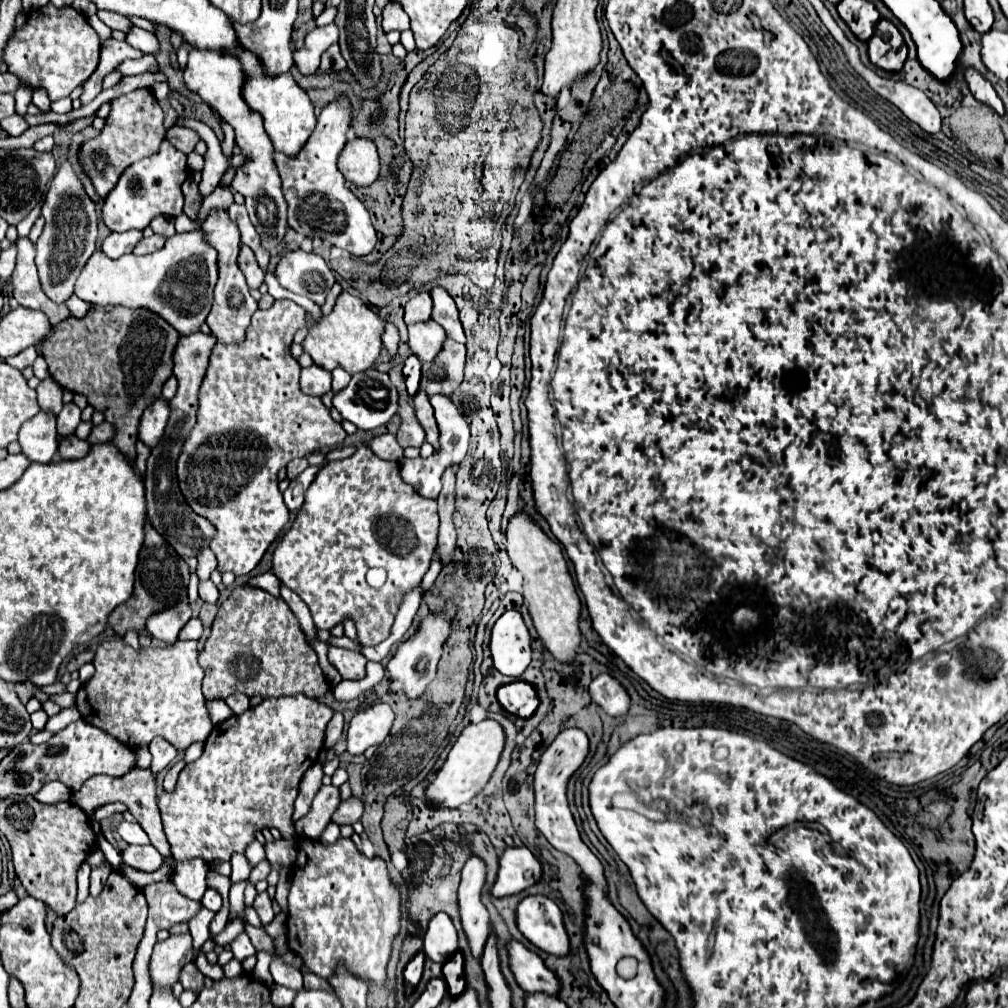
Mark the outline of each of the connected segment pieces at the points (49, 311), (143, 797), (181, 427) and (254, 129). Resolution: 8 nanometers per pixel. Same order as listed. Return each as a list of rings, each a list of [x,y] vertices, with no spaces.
[[[18,238],[16,240],[16,250],[18,250],[18,258],[16,258],[16,270],[12,274],[12,288],[14,288],[14,298],[18,300],[20,306],[32,308],[32,310],[42,310],[50,324],[56,326],[58,322],[62,322],[64,318],[70,316],[68,308],[64,304],[56,304],[50,302],[50,298],[46,298],[42,286],[40,286],[40,278],[36,272],[36,264],[34,264],[34,244],[30,242],[30,238]]]
[[[136,766],[120,778],[116,778],[116,776],[92,776],[82,784],[82,788],[78,792],[72,792],[70,802],[80,806],[88,816],[92,816],[98,806],[104,806],[110,802],[126,804],[126,808],[134,814],[134,818],[140,822],[140,826],[144,826],[146,834],[150,836],[150,844],[156,846],[156,850],[160,850],[164,860],[168,860],[172,856],[166,834],[164,834],[164,826],[160,822],[160,808],[158,808],[158,796],[156,796],[156,776],[152,774],[150,768],[138,768]]]
[[[190,334],[188,338],[180,338],[180,346],[176,346],[176,370],[174,376],[178,378],[178,392],[170,400],[170,420],[166,424],[162,440],[152,448],[148,462],[146,462],[146,500],[148,500],[148,518],[152,528],[164,536],[164,540],[182,556],[198,556],[216,536],[216,528],[212,522],[206,518],[198,516],[196,512],[190,510],[188,502],[184,500],[180,488],[178,488],[178,476],[176,476],[176,460],[180,456],[180,450],[192,432],[196,424],[196,410],[198,410],[198,390],[200,382],[204,378],[206,366],[208,366],[208,356],[214,348],[216,340],[210,334]]]
[[[190,50],[188,66],[184,70],[184,80],[192,92],[200,94],[202,100],[208,102],[234,128],[236,144],[242,148],[242,154],[248,156],[250,162],[246,162],[242,168],[236,170],[236,176],[232,180],[232,190],[240,192],[246,198],[250,222],[260,234],[260,244],[266,250],[274,250],[274,246],[282,246],[288,220],[286,220],[286,200],[282,194],[280,176],[272,162],[274,148],[268,134],[264,132],[260,114],[248,110],[248,106],[244,106],[244,100],[240,98],[240,86],[244,80],[240,64],[234,58],[230,58],[230,54],[210,52],[210,50],[208,52]]]

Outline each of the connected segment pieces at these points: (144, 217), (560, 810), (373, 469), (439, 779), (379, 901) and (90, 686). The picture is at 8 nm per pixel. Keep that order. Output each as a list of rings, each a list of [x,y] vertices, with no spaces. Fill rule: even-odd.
[[[168,140],[160,144],[160,150],[132,166],[128,166],[118,180],[116,188],[108,198],[104,198],[102,218],[104,224],[112,232],[126,232],[126,230],[144,230],[152,218],[156,216],[178,216],[184,206],[182,184],[188,178],[188,156],[174,148]]]
[[[578,728],[562,730],[556,740],[546,748],[546,752],[540,758],[536,778],[534,778],[534,794],[536,794],[536,828],[546,836],[546,840],[560,852],[568,854],[580,868],[586,878],[590,878],[604,894],[608,894],[608,882],[604,876],[604,866],[596,858],[596,854],[582,842],[580,832],[576,828],[574,816],[570,812],[568,804],[568,780],[572,774],[582,766],[586,754],[590,750],[588,736]]]
[[[360,446],[350,458],[344,458],[344,460],[336,460],[336,462],[326,462],[320,472],[316,474],[314,482],[310,484],[310,488],[306,490],[306,500],[304,500],[304,506],[298,510],[298,516],[296,516],[296,522],[292,524],[292,528],[282,536],[282,540],[278,542],[276,550],[274,550],[274,560],[272,560],[272,570],[274,574],[280,578],[280,582],[284,586],[288,586],[292,592],[296,592],[304,602],[306,606],[310,608],[312,612],[312,618],[314,618],[314,624],[316,628],[320,630],[330,630],[332,626],[340,624],[346,616],[354,618],[356,622],[356,628],[358,628],[358,640],[362,646],[376,646],[378,642],[384,642],[390,634],[390,628],[392,628],[392,622],[400,610],[400,602],[404,600],[404,596],[408,592],[412,592],[420,580],[424,578],[424,574],[428,572],[430,564],[432,564],[432,554],[434,554],[434,548],[436,548],[436,538],[438,538],[438,502],[434,498],[424,498],[416,492],[414,486],[406,484],[400,476],[400,464],[398,462],[388,462],[388,460],[382,460],[378,458],[370,448],[366,446]],[[370,568],[384,568],[388,578],[384,582],[382,588],[372,588],[368,582],[366,582],[366,572]]]
[[[484,720],[478,724],[468,724],[452,746],[444,766],[438,770],[432,784],[426,788],[426,798],[438,808],[458,808],[460,804],[476,798],[488,784],[500,754],[506,744],[506,732],[496,720]]]
[[[344,836],[334,844],[300,838],[292,870],[288,948],[320,978],[330,980],[336,968],[344,964],[356,978],[386,986],[386,966],[402,918],[402,892],[400,886],[392,882],[386,862],[380,856],[364,856],[356,844]]]
[[[106,640],[98,646],[92,660],[96,666],[94,676],[76,694],[76,708],[82,712],[86,722],[106,730],[130,748],[146,746],[154,736],[164,736],[176,750],[186,750],[194,742],[204,742],[212,732],[212,722],[204,708],[206,698],[202,694],[205,673],[196,658],[198,640],[182,640],[176,642],[176,646],[166,648],[142,648],[140,652],[136,652],[124,640]]]

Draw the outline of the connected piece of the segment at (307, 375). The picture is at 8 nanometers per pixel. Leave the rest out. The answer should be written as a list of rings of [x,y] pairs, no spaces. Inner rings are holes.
[[[312,364],[308,368],[302,368],[302,376],[300,376],[300,388],[306,390],[306,394],[312,396],[322,396],[330,390],[330,372],[326,372],[324,368]]]

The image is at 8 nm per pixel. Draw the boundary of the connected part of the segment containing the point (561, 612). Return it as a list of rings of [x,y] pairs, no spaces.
[[[520,506],[506,526],[506,552],[516,570],[524,576],[522,596],[528,604],[528,612],[544,648],[558,662],[572,664],[580,652],[582,642],[582,634],[578,628],[582,602],[578,598],[576,584],[568,572],[568,564],[564,560],[560,544],[550,540],[540,528],[540,524]]]

